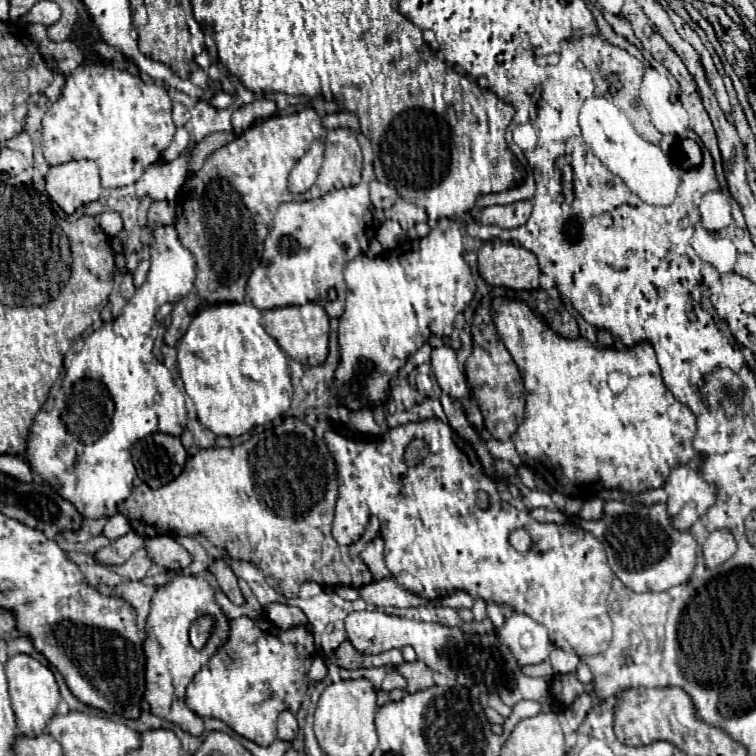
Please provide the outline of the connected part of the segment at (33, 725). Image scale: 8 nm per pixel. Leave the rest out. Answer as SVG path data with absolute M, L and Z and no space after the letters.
M16 654L16 656L10 656L6 662L6 676L10 684L10 698L12 698L12 708L16 714L18 730L24 736L42 734L50 718L56 714L56 708L60 702L58 684L56 684L52 670L28 654Z

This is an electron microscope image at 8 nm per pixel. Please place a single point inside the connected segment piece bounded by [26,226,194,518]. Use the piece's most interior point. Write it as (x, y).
(115, 391)

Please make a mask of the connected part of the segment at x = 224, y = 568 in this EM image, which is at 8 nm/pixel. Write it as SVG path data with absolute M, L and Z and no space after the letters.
M216 558L216 560L210 564L210 572L218 578L220 588L228 594L228 598L230 598L234 604L244 604L244 598L242 598L242 594L240 594L238 582L236 582L236 574L232 572L232 568L230 568L222 558Z

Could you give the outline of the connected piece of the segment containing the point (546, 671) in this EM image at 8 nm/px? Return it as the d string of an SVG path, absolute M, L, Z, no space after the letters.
M546 660L546 662L540 662L540 664L524 666L524 672L526 672L528 676L552 676L552 674L554 674L548 660Z

